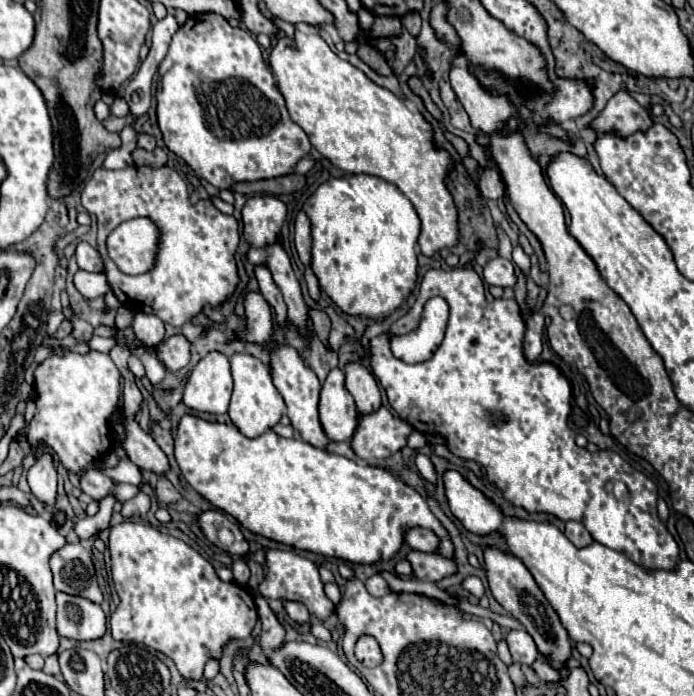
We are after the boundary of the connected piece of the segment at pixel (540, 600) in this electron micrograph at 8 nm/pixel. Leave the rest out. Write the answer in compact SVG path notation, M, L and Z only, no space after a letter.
M485 547L483 557L485 557L485 575L487 575L489 589L491 589L493 597L499 601L499 605L505 611L509 611L515 619L519 619L525 625L525 629L533 637L539 653L549 655L551 665L555 669L563 667L563 663L571 657L571 641L569 641L567 631L563 629L557 613L553 611L549 601L541 593L541 589L537 587L529 569L517 557L509 555L497 547Z

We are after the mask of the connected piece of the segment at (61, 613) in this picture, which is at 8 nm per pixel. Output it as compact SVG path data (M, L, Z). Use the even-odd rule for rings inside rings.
M57 591L57 631L61 637L75 641L91 641L103 637L105 613L99 605L83 597Z

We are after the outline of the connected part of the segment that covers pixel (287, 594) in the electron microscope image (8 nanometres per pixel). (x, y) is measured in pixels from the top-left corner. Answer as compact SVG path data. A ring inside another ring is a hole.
M271 549L267 551L267 575L263 583L257 587L257 595L265 599L289 599L289 601L299 601L307 605L311 615L315 615L319 621L327 621L329 615L335 611L335 605L327 599L323 591L323 581L319 579L317 565L293 551L279 551Z

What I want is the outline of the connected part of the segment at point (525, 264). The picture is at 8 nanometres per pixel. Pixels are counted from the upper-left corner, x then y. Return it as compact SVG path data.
M517 245L517 247L513 247L513 261L515 261L515 265L519 265L519 269L523 271L523 273L529 273L529 255L521 249L521 245Z

